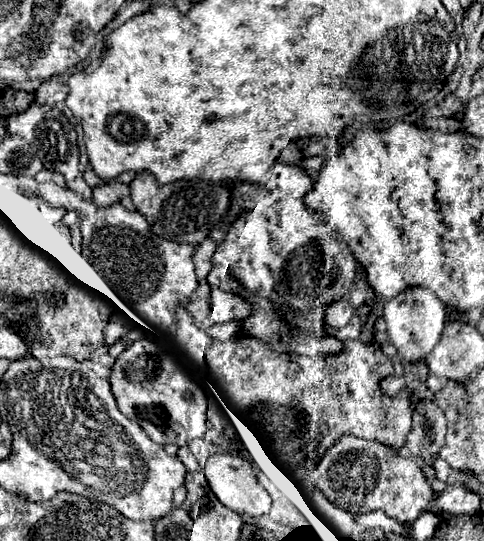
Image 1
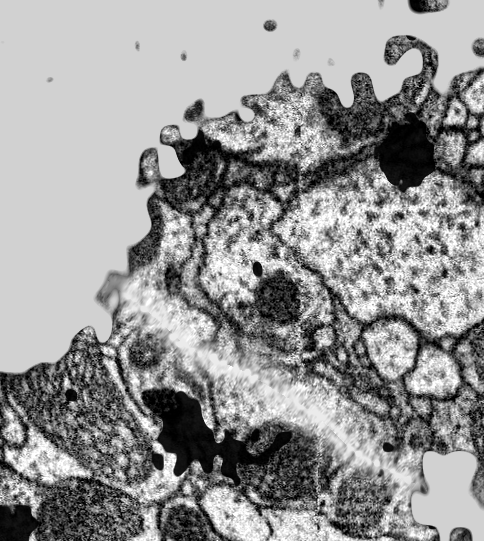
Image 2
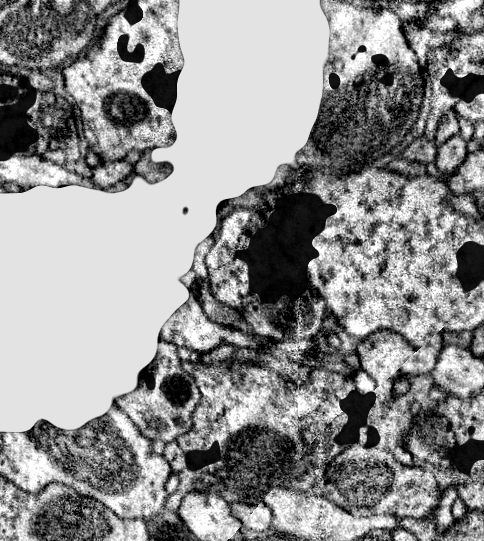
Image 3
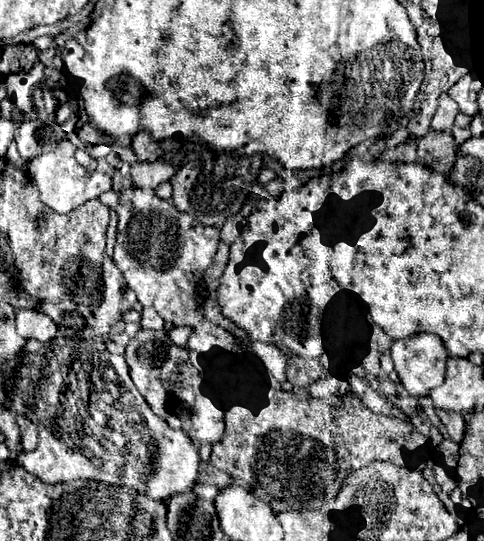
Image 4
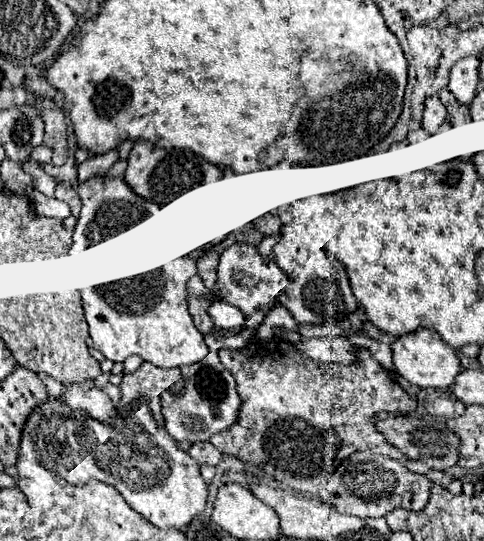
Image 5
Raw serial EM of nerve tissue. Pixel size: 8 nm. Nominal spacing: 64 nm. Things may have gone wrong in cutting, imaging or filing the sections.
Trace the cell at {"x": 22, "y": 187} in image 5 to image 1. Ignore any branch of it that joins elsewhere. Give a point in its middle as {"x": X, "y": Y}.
{"x": 130, "y": 274}

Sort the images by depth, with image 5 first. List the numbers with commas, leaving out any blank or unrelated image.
5, 3, 1, 2, 4

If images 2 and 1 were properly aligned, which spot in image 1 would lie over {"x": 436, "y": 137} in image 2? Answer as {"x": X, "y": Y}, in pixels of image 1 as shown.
{"x": 465, "y": 107}

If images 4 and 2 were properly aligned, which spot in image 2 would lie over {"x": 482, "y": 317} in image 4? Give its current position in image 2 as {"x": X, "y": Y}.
{"x": 454, "y": 303}

